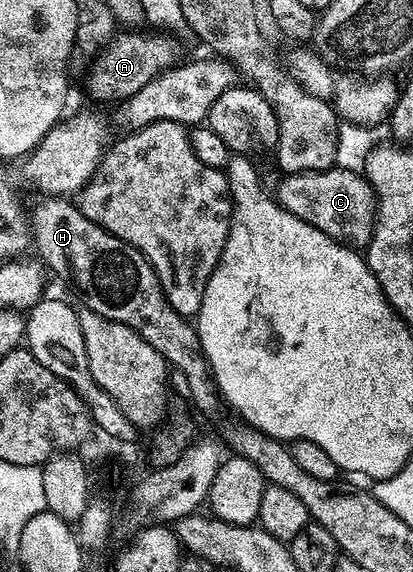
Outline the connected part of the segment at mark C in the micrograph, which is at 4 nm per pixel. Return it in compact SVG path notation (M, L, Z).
M333 168L289 174L281 179L274 197L285 210L298 216L298 220L306 220L306 224L318 228L335 242L353 248L367 247L376 225L377 201L376 193L363 173Z

